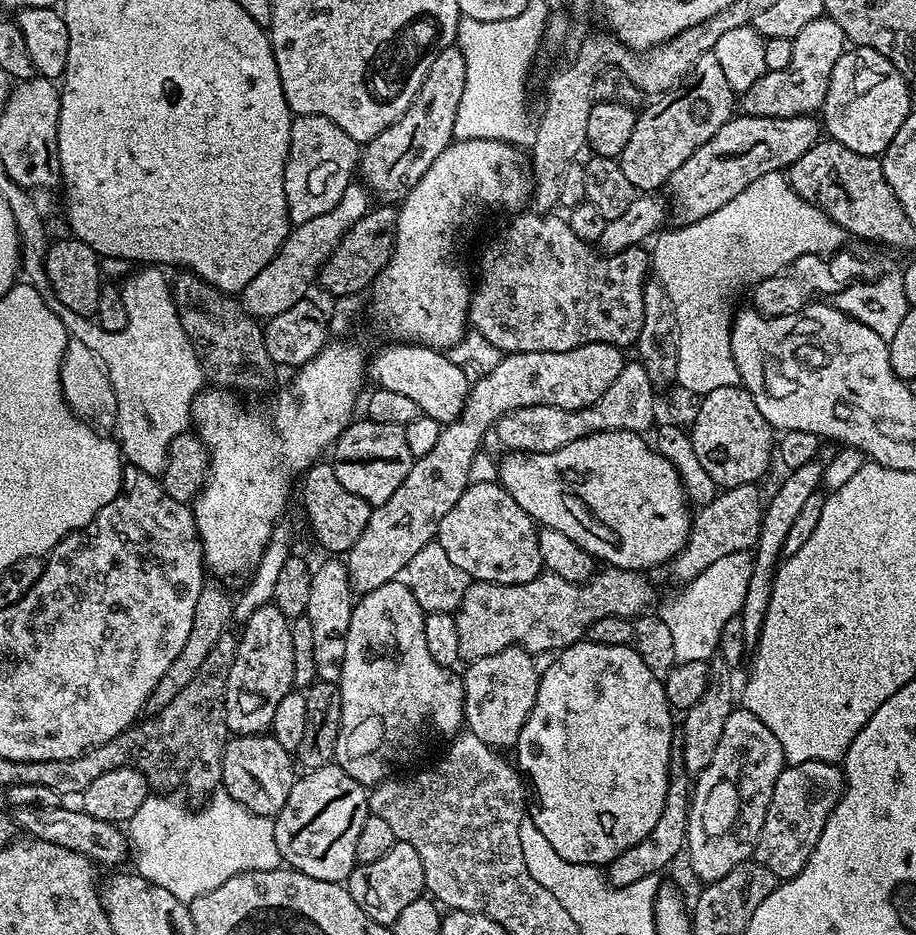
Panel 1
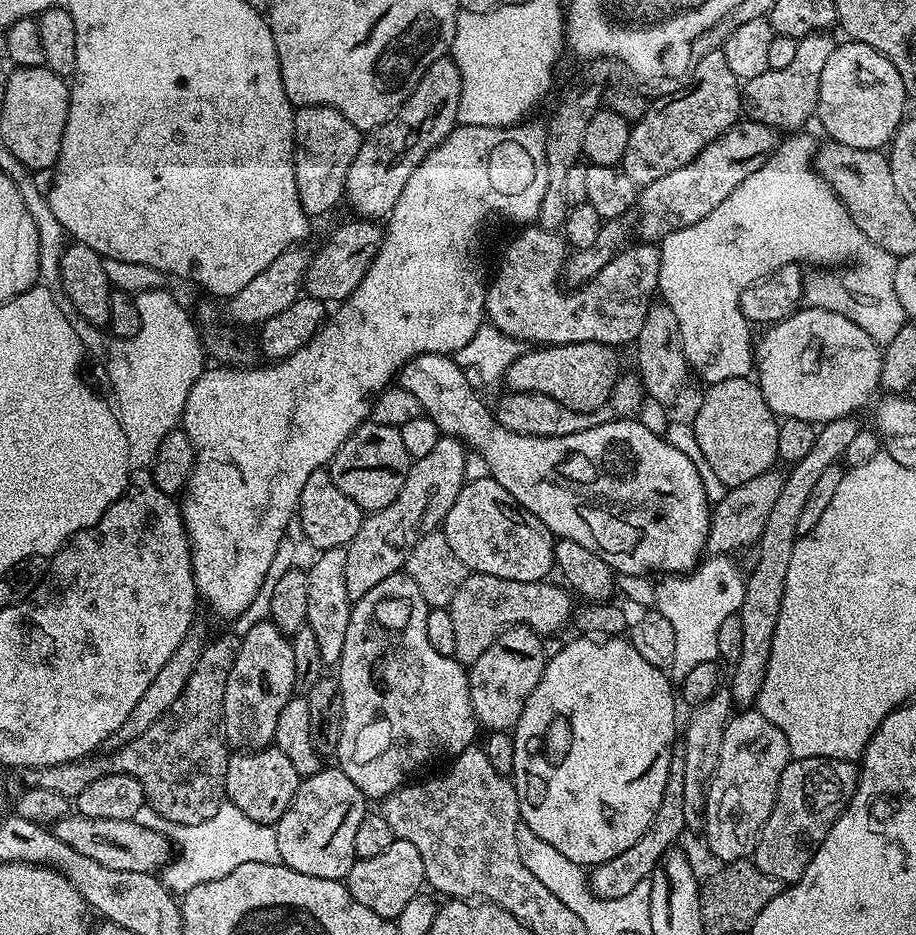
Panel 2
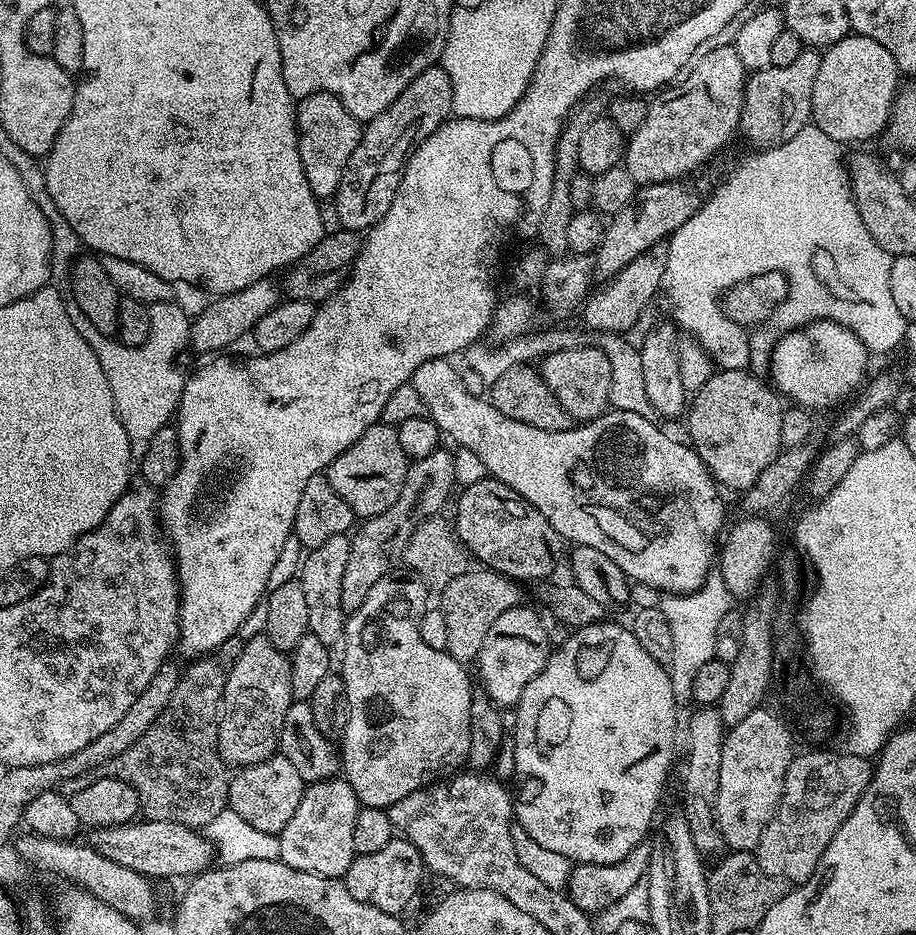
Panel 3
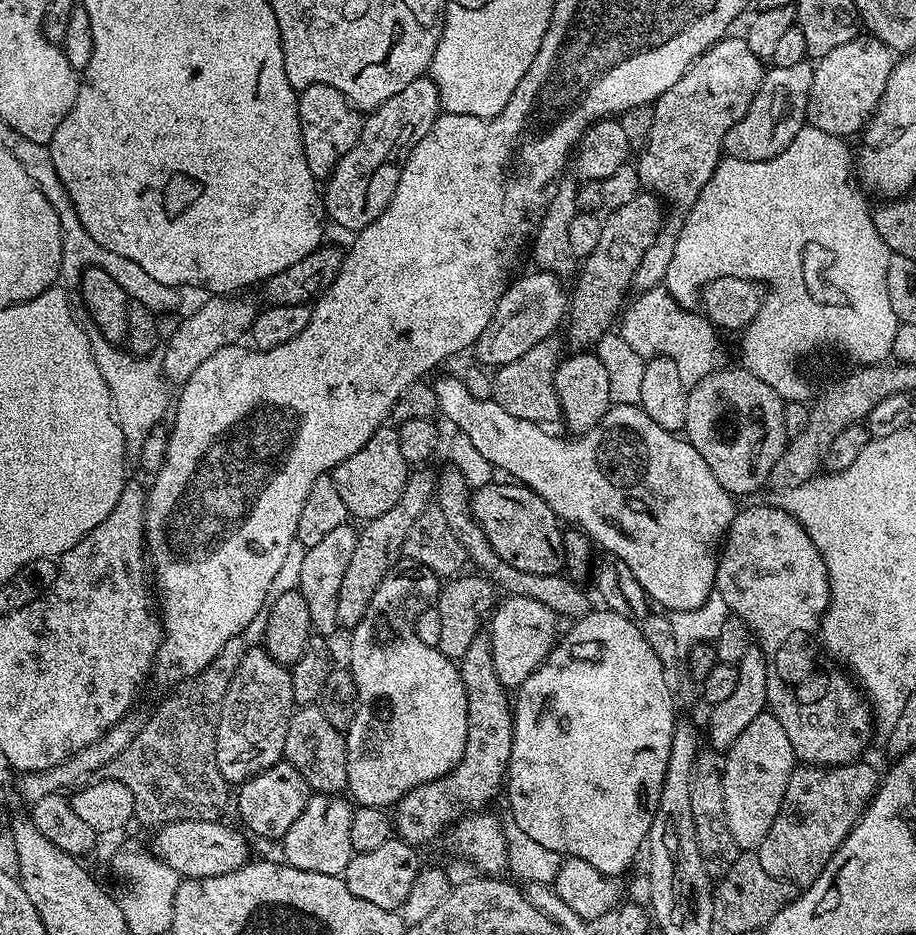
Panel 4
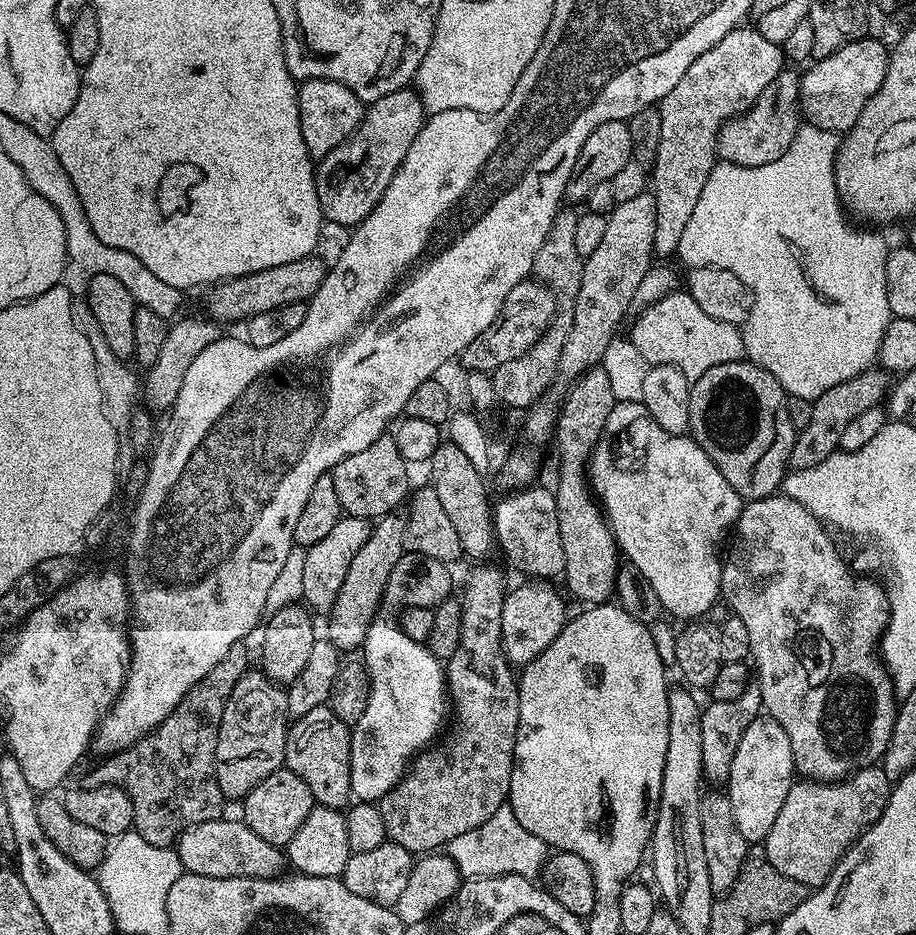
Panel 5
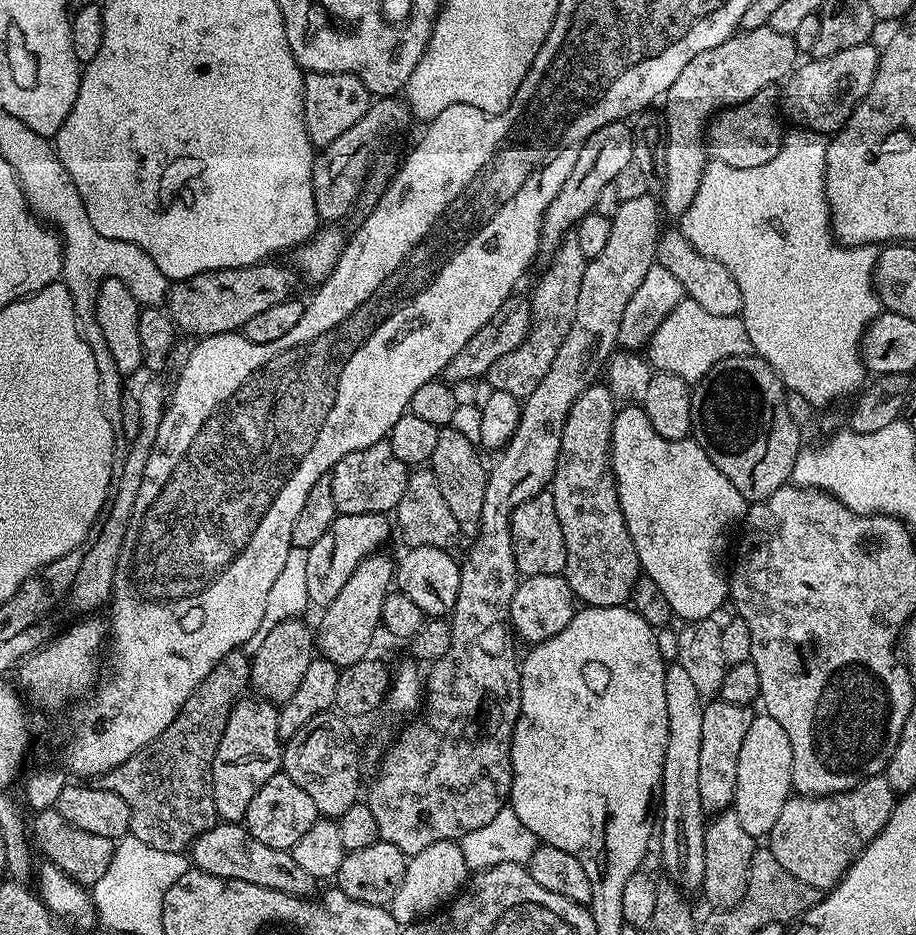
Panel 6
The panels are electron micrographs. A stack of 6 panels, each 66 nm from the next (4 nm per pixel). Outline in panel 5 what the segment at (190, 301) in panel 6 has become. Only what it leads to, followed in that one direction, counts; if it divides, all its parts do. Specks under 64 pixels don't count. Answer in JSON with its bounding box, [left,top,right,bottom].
[208,254,330,322]

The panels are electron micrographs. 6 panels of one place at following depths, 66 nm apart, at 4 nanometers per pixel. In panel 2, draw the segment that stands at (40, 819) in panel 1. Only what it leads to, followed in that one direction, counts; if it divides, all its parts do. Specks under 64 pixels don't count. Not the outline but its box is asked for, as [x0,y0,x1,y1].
[50,814,170,873]

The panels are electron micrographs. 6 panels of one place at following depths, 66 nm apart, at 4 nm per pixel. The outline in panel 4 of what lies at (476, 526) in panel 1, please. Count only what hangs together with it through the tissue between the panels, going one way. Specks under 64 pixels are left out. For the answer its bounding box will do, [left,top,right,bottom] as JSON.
[472,482,563,574]

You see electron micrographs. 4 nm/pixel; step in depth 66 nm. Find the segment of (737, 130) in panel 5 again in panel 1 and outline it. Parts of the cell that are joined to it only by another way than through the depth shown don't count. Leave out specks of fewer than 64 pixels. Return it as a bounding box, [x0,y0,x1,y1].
[738,14,846,118]

